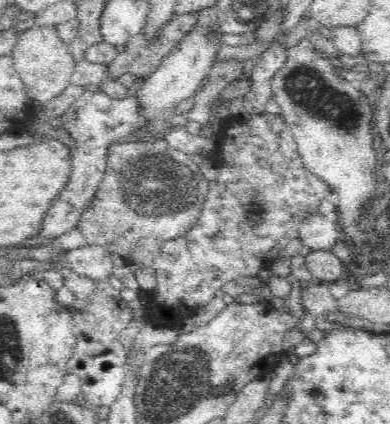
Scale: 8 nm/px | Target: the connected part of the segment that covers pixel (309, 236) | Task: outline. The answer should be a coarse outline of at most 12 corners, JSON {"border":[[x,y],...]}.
{"border":[[321,213],[299,226],[311,251],[331,251],[342,240],[337,221]]}

